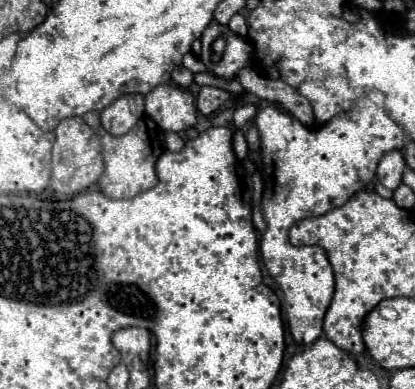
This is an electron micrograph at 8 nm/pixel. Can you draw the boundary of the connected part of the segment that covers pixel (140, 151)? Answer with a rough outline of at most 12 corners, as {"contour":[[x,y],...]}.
{"contour":[[100,113],[82,117],[102,141],[100,189],[132,199],[158,183],[164,131],[144,115],[112,137]]}

